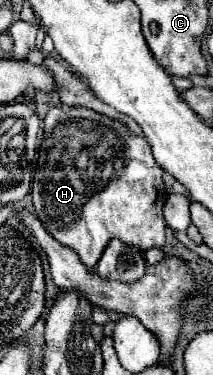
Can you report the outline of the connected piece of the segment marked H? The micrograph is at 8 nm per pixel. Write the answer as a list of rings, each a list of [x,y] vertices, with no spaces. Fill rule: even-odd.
[[[69,104],[51,106],[45,116],[43,130],[43,146],[39,150],[31,196],[37,218],[55,240],[73,248],[87,268],[95,268],[111,238],[121,238],[123,242],[141,250],[155,246],[161,248],[165,244],[167,224],[163,218],[163,206],[169,194],[165,192],[163,170],[153,160],[149,144],[143,136],[133,134],[127,124],[119,120]]]

